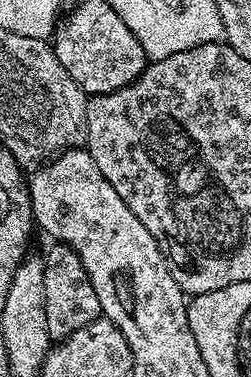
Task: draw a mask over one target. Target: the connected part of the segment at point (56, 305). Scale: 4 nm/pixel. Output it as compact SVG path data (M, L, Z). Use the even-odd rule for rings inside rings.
M54 242L52 246L53 248L43 255L43 285L49 338L60 341L102 318L102 314L99 297L95 297L95 285L91 285L91 277L87 277L87 269L83 269L79 253L75 253L75 249L65 243Z

